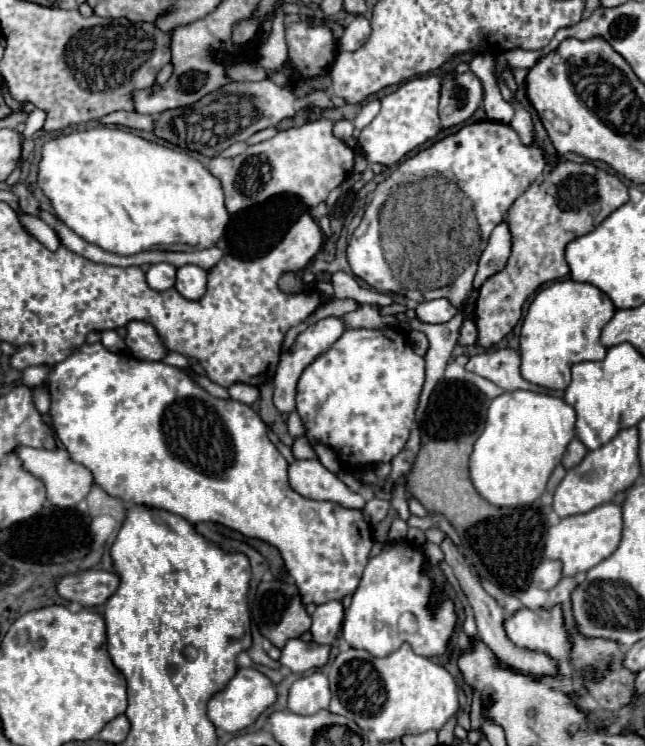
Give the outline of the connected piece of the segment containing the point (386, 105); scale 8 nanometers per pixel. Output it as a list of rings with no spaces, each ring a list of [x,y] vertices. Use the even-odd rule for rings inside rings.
[[[428,74],[428,76],[420,76],[404,82],[396,92],[382,98],[380,114],[360,134],[360,146],[368,162],[394,166],[416,146],[424,144],[426,140],[438,134],[442,126],[438,116],[440,86],[442,86],[442,78],[436,74]]]

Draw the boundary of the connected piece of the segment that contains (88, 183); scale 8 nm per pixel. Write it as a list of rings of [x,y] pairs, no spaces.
[[[108,126],[60,136],[42,146],[38,184],[50,198],[56,216],[86,242],[114,254],[138,254],[146,250],[184,252],[182,246],[212,248],[222,238],[230,214],[224,206],[224,192],[196,158],[148,142],[132,132]]]

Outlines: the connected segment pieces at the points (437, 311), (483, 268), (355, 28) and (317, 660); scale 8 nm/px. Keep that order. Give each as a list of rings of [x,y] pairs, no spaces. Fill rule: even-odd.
[[[438,298],[432,302],[420,302],[416,306],[416,320],[428,322],[428,324],[442,324],[448,322],[458,308],[448,298]]]
[[[502,222],[494,228],[488,246],[482,252],[478,272],[476,272],[476,278],[474,278],[474,288],[480,288],[480,284],[488,276],[500,272],[506,266],[508,256],[510,256],[510,232],[508,232],[506,222]]]
[[[356,16],[350,26],[346,26],[342,38],[338,40],[338,50],[358,50],[360,46],[364,46],[370,38],[370,20],[366,20],[364,16]]]
[[[300,638],[288,640],[282,648],[280,664],[290,672],[306,672],[316,666],[324,666],[328,662],[330,646],[320,646],[314,642],[302,642]]]

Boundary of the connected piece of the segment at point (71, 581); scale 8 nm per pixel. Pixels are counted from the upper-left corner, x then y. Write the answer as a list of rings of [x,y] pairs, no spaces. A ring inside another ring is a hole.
[[[86,570],[78,574],[64,576],[58,582],[58,594],[70,602],[82,606],[104,604],[110,594],[118,590],[118,574],[106,570]]]

